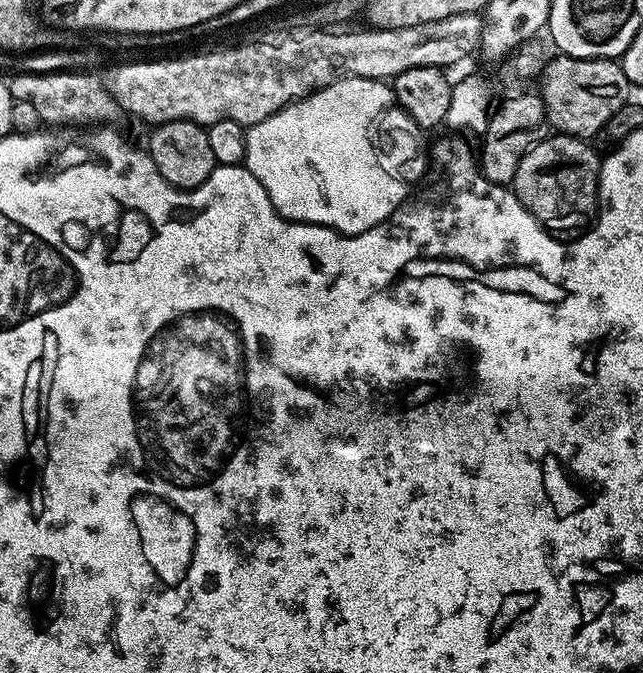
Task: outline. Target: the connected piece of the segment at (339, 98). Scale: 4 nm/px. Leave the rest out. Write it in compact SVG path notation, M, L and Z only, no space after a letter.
M348 76L345 80L339 80L330 86L311 92L303 100L295 100L292 104L275 112L270 118L251 125L247 129L246 154L242 163L250 170L250 174L254 174L254 178L258 178L258 182L262 182L270 202L281 216L285 216L287 220L296 220L300 224L321 224L327 228L333 228L335 232L353 236L378 226L383 220L390 218L390 214L394 214L394 210L400 207L405 200L409 199L410 193L405 188L400 188L400 184L396 184L396 180L388 180L388 176L384 176L384 172L380 172L380 168L376 168L376 162L372 161L372 152L368 152L368 144L364 144L364 128L368 128L368 120L372 120L372 112L380 112L380 108L384 107L384 96L394 96L391 87L385 81Z

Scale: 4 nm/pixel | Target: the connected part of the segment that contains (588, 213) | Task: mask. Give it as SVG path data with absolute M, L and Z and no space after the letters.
M548 134L518 162L510 187L524 209L553 233L583 229L597 215L602 156L588 144L578 136Z

